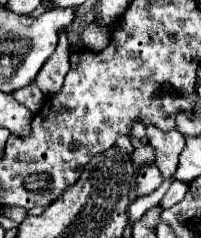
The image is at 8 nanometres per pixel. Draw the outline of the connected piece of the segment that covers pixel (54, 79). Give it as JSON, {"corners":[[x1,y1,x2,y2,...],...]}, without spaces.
{"corners":[[61,34,61,42,57,44,57,50,53,52,53,58,45,62,41,68,41,74,37,74,35,84,41,88,41,92,51,98,63,88,63,80,69,72,69,42,67,34]]}

